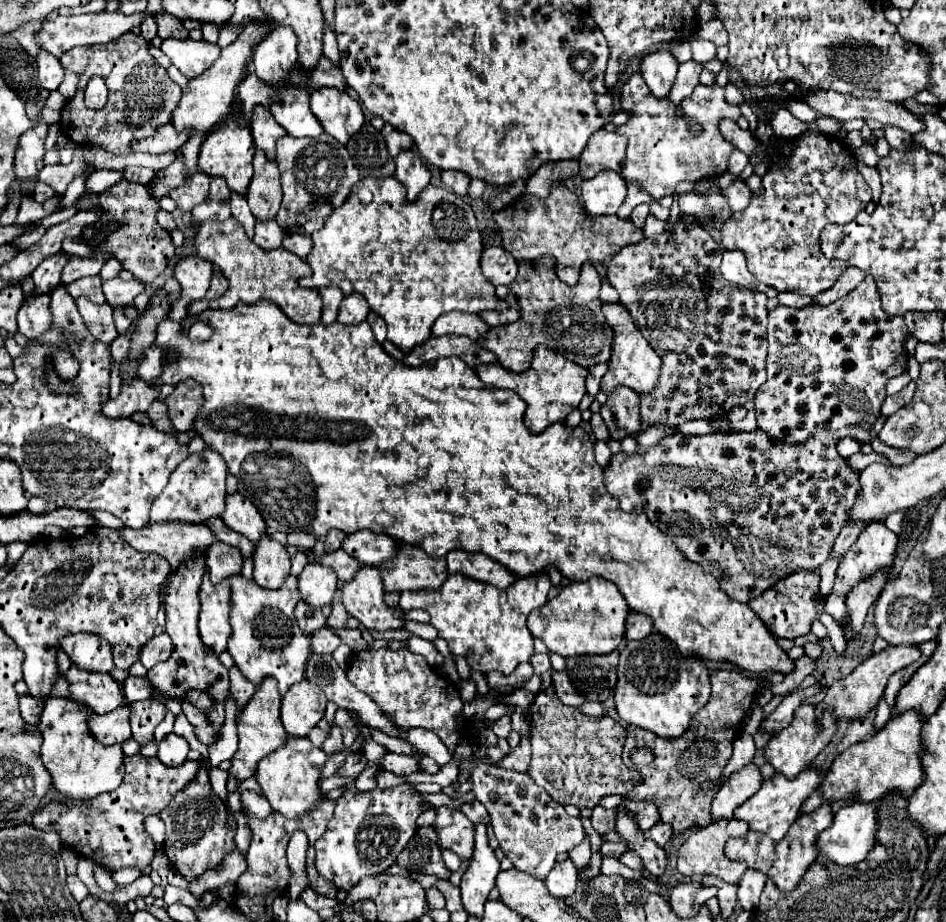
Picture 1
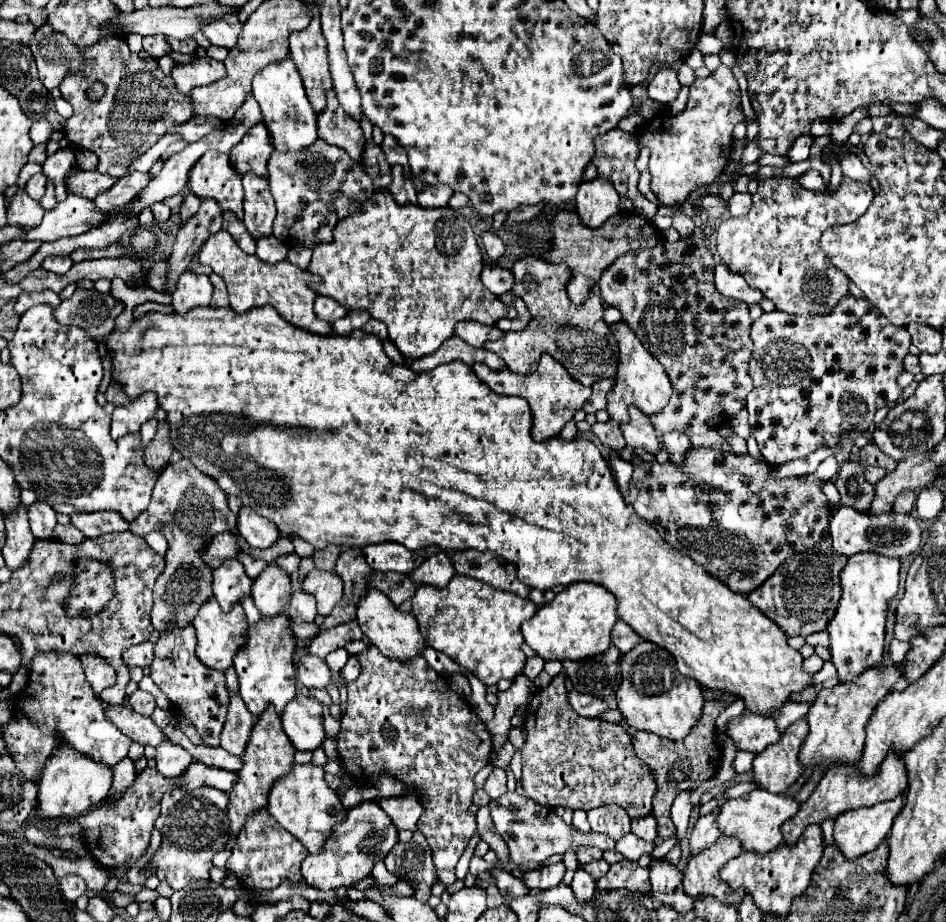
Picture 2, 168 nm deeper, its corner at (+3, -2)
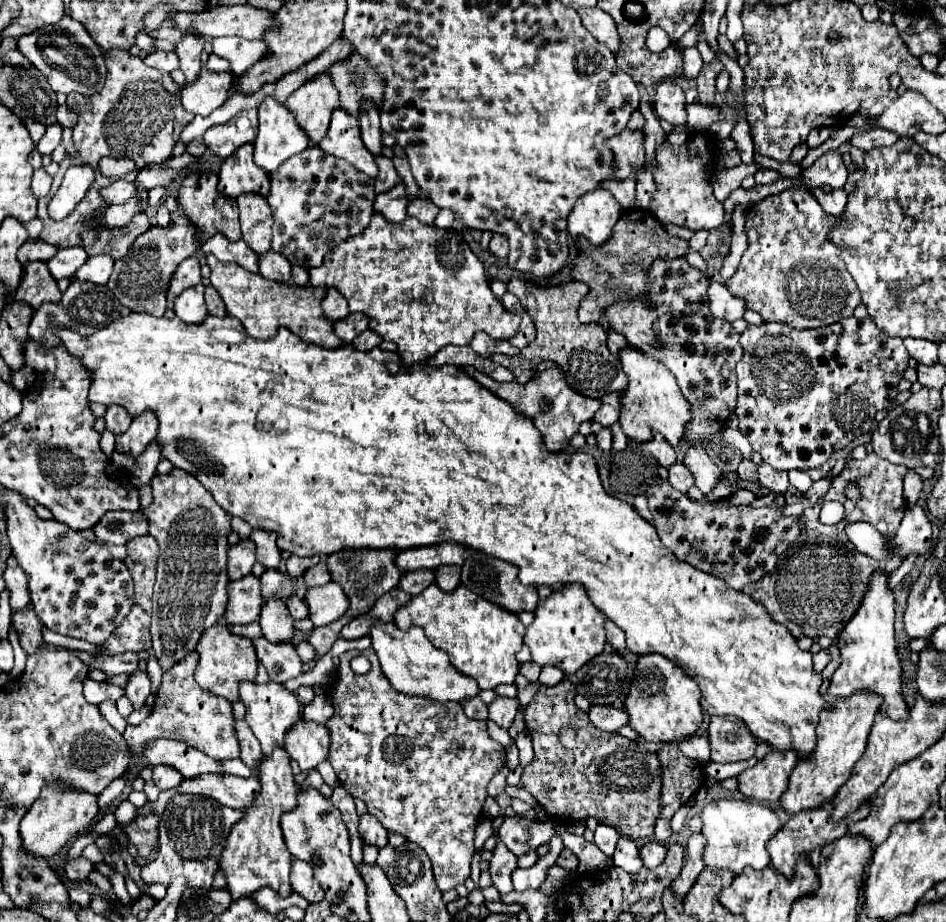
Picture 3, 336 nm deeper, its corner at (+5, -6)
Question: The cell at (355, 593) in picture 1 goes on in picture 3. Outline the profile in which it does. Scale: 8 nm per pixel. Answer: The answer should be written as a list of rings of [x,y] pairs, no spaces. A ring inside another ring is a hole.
[[[378,622],[374,624],[370,636],[372,636],[372,646],[380,658],[382,672],[390,680],[390,684],[408,696],[422,696],[428,700],[434,700],[438,704],[446,702],[464,702],[474,696],[478,696],[478,684],[474,678],[456,672],[452,668],[446,652],[434,648],[430,640],[426,640],[422,628],[410,628],[408,632],[402,632],[394,628],[396,624],[384,624]]]

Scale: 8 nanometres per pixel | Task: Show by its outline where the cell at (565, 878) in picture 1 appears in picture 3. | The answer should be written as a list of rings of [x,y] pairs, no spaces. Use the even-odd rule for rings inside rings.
[[[554,834],[554,838],[550,840],[550,852],[548,852],[544,858],[540,858],[532,868],[526,868],[526,870],[516,868],[516,870],[512,872],[514,890],[540,888],[542,882],[546,880],[546,870],[556,864],[556,858],[558,858],[558,854],[560,854],[562,848],[564,848],[564,844],[562,844],[560,834]],[[556,836],[558,836],[558,838],[556,838]],[[558,842],[560,842],[560,848],[558,848]]]

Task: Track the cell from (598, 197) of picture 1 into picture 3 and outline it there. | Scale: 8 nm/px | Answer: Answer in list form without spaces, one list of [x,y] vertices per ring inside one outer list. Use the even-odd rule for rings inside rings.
[[[594,190],[584,194],[568,218],[568,232],[572,240],[586,238],[590,244],[600,246],[612,236],[612,228],[620,218],[622,206],[608,190]]]

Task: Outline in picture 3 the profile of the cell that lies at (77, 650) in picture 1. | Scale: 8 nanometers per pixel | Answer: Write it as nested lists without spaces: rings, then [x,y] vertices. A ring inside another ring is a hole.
[[[84,680],[84,696],[86,702],[90,704],[100,704],[104,700],[118,700],[124,696],[124,688],[114,686],[114,684],[106,684],[106,682],[94,682],[94,680]]]

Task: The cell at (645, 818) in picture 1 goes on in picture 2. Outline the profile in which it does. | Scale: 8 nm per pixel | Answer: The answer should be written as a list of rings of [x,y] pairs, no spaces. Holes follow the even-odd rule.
[[[652,814],[640,818],[640,820],[632,820],[632,832],[636,836],[640,836],[642,840],[656,840],[656,820]]]

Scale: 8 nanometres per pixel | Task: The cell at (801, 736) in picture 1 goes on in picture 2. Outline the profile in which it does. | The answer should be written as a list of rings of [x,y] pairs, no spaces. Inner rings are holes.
[[[804,716],[794,724],[790,724],[776,744],[756,754],[754,780],[758,782],[760,788],[774,794],[782,794],[788,790],[792,782],[796,782],[802,776],[804,766],[798,760],[798,752],[806,734],[808,734],[808,720]]]

